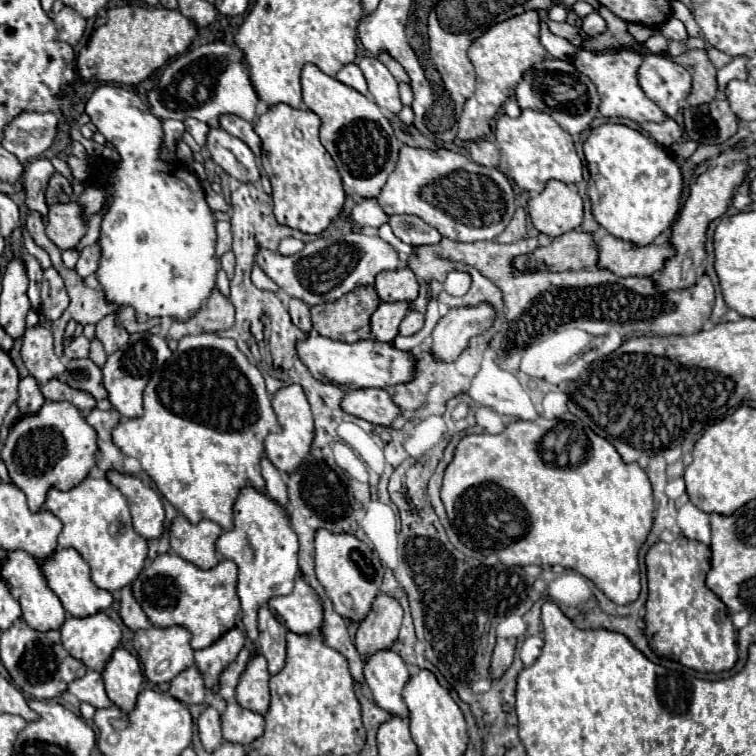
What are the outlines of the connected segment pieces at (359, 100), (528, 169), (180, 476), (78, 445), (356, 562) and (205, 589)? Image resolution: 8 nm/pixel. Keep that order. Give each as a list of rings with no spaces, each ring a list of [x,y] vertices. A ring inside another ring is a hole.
[[[305,65],[301,73],[303,103],[321,119],[321,143],[333,157],[341,179],[359,197],[377,197],[397,165],[399,149],[403,147],[381,109],[359,91],[343,85],[335,77],[325,75],[315,65]]]
[[[525,109],[517,119],[509,115],[501,115],[495,127],[497,145],[507,159],[509,177],[529,193],[541,193],[549,179],[557,179],[561,183],[579,183],[583,179],[583,163],[577,157],[573,139],[567,131],[563,131],[557,121],[541,111]]]
[[[215,333],[187,335],[179,341],[177,351],[165,361],[161,375],[151,377],[143,393],[145,413],[139,419],[125,419],[115,427],[113,441],[129,457],[141,461],[145,473],[155,481],[161,495],[191,523],[211,519],[225,531],[233,529],[233,505],[241,487],[253,487],[265,493],[265,479],[261,477],[261,457],[265,437],[279,429],[277,417],[271,407],[271,399],[265,393],[265,383],[255,369],[239,353],[235,341],[219,337]],[[237,401],[247,401],[243,411],[237,411]],[[259,413],[259,439],[251,425]]]
[[[47,401],[39,413],[25,415],[13,425],[1,457],[9,469],[11,483],[25,493],[27,505],[35,513],[43,507],[51,489],[69,491],[79,485],[95,465],[95,453],[97,433],[79,409],[67,401]]]
[[[319,529],[319,533],[315,535],[315,551],[317,579],[325,587],[329,599],[333,601],[335,611],[349,621],[361,623],[369,615],[373,601],[381,591],[381,581],[385,573],[383,565],[363,541],[347,533],[335,535],[327,533],[327,529]]]
[[[175,553],[159,555],[133,581],[133,595],[155,627],[181,625],[191,633],[191,647],[205,649],[227,631],[241,627],[241,605],[237,597],[237,569],[233,561],[221,561],[213,569],[199,569]]]

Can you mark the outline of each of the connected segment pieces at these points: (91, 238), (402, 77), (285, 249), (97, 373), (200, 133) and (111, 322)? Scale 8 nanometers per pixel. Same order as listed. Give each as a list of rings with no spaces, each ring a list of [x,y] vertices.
[[[103,209],[93,215],[93,219],[89,221],[89,229],[87,229],[85,237],[75,245],[75,251],[81,251],[81,249],[85,249],[87,245],[93,245],[93,243],[97,241],[97,237],[99,237],[99,213],[103,213]]]
[[[381,53],[381,55],[379,55],[379,61],[393,73],[393,77],[395,77],[399,83],[409,83],[409,77],[407,77],[405,69],[403,69],[395,59],[391,59],[387,53]]]
[[[283,239],[281,241],[281,245],[279,245],[279,253],[281,255],[295,255],[295,253],[299,253],[303,249],[303,241],[299,241],[299,239]]]
[[[91,359],[67,361],[65,373],[59,377],[59,381],[67,383],[71,389],[89,393],[95,399],[105,399],[107,397],[107,391],[103,387],[101,369]]]
[[[185,119],[183,123],[185,123],[185,129],[193,135],[193,139],[195,139],[201,147],[205,147],[205,137],[207,137],[209,125],[207,125],[207,123],[201,123],[201,121],[197,121],[197,119]]]
[[[107,315],[103,321],[95,325],[95,337],[103,343],[103,349],[107,355],[119,351],[129,341],[129,333],[115,325],[115,315]]]

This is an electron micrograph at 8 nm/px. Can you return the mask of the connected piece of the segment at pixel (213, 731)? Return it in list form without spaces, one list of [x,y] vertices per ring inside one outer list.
[[[207,707],[199,717],[199,737],[207,753],[213,753],[225,739],[221,735],[221,719],[213,707]]]

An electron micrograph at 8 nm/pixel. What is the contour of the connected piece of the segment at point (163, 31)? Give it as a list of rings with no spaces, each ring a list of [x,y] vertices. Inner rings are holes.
[[[115,7],[107,11],[107,23],[99,27],[89,43],[79,51],[77,71],[85,81],[137,85],[153,71],[185,53],[195,35],[197,27],[179,11],[163,7]]]

